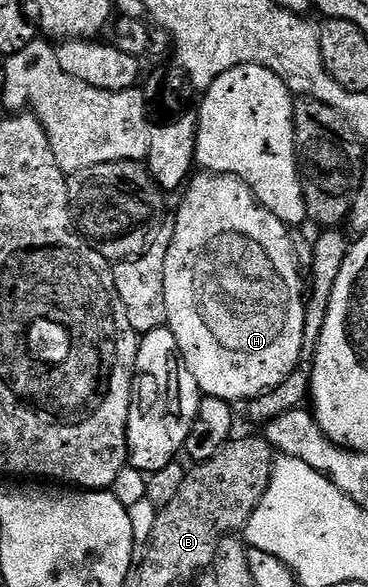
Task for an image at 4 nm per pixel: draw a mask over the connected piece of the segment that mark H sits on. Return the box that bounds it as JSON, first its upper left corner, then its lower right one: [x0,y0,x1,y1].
[165,171,305,403]

